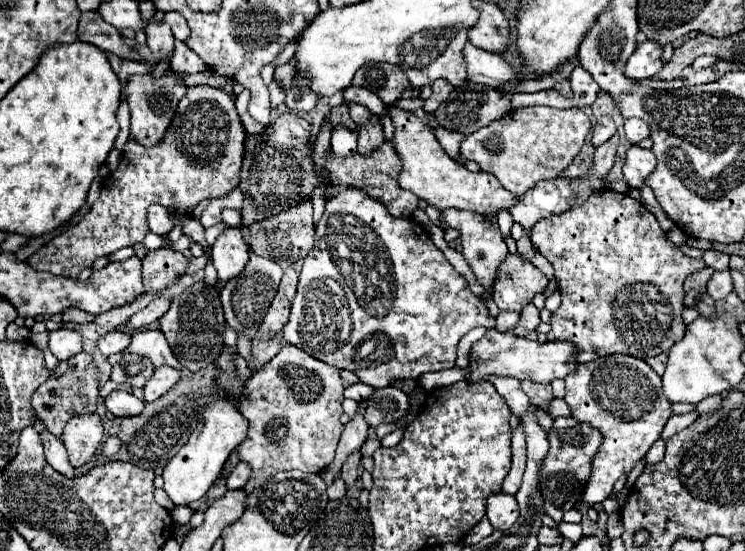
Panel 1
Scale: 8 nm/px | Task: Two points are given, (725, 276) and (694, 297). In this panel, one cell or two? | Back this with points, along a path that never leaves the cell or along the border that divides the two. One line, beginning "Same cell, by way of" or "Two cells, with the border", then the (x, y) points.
Two cells, with the border (714, 271), (713, 276), (711, 277), (711, 279), (709, 279), (709, 282), (707, 283), (707, 293), (709, 293), (709, 295), (714, 300)

